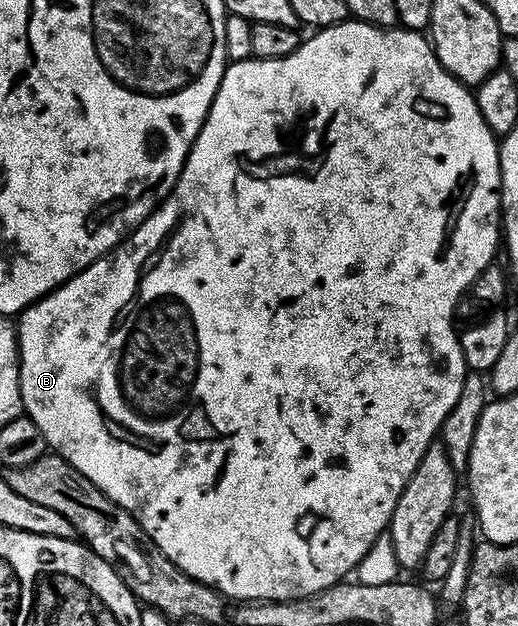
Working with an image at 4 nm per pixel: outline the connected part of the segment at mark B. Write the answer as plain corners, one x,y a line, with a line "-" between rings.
347,18
347,20
345,20
345,21
344,21
344,23
342,23
342,24
333,24
333,25
332,25
332,26
328,26
328,27
327,27
327,28
319,28
319,29
317,29
317,31
315,31
315,32
314,32
314,33
313,33
313,34
310,34
310,35
314,35
314,36
310,36
310,37
308,37
308,38
307,38
307,40
306,40
306,37
305,37
305,39
303,39
303,40
302,40
302,41
301,41
301,43
299,43
299,46
298,46
298,48
297,48
297,50
296,50
296,51
294,51
294,52
293,52
293,53
292,53
292,54
288,54
288,55
287,55
287,56
285,56
285,57
284,57
284,58
276,58
276,59
275,59
275,60
256,60
256,59
253,59
253,58
251,58
251,59
249,59
249,60
235,60
235,61
233,61
233,62
230,62
230,63
227,63
227,66
226,66
226,73
224,73
224,74
223,74
223,76
222,76
222,81
221,81
221,82
220,82
220,86
219,86
219,87
218,87
218,92
217,92
217,93
216,93
216,95
214,95
214,101
213,101
213,102
212,102
212,106
211,106
211,107
210,107
210,109
209,109
209,110
208,110
208,114
207,114
207,115
206,115
206,121
204,121
204,123
203,123
203,124
202,124
202,129
201,129
201,130
200,130
200,134
199,134
199,135
198,135
198,137
197,137
197,138
196,138
196,139
194,139
194,145
192,145
192,147
190,147
190,152
189,152
189,153
188,153
188,155
187,155
187,156
186,156
186,161
185,161
185,162
184,162
184,166
183,166
183,167
182,167
182,173
181,173
181,174
179,174
179,175
178,175
178,180
177,180
177,182
175,182
175,183
174,183
174,189
172,189
172,191
171,191
171,192
170,192
170,193
168,193
168,195
167,195
167,196
166,196
166,199
165,199
165,200
163,200
163,201
162,201
162,203
161,203
161,204
159,204
159,205
158,205
158,207
157,207
157,208
155,208
155,209
154,209
154,211
153,211
153,212
151,212
151,213
150,213
150,217
148,217
148,218
147,218
147,220
146,220
146,221
144,221
144,222
143,222
143,223
142,223
142,224
141,224
141,225
140,225
140,226
139,226
139,227
138,227
138,228
135,228
135,229
134,229
134,231
133,231
133,232
131,232
131,233
130,233
130,235
129,235
129,236
127,236
127,237
126,237
126,239
125,239
125,240
123,240
123,241
122,241
122,243
120,243
120,244
118,244
118,245
116,245
116,247
115,247
115,248
111,248
111,249
110,249
110,251
108,251
108,252
105,252
105,254
104,254
104,255
103,255
103,256
101,256
101,257
100,257
100,258
96,258
96,259
95,259
95,260
94,260
94,261
92,261
92,263
91,263
91,264
89,264
89,266
88,266
88,267
87,267
87,268
85,268
85,269
84,269
84,270
80,270
80,271
79,271
79,272
77,272
77,274
76,274
76,275
75,275
75,276
74,276
74,277
73,277
73,278
71,278
71,280
65,280
65,282
64,282
64,283
63,283
63,284
62,284
62,285
60,285
60,287
58,287
58,288
54,288
54,289
53,289
53,290
51,290
51,291
50,291
50,292
49,292
49,293
48,293
48,295
46,295
46,296
42,296
42,297
40,297
40,299
39,299
39,300
38,300
38,301
36,301
36,302
35,302
35,304
30,304
30,305
28,305
28,306
27,306
27,307
26,307
26,308
25,308
25,309
24,309
24,310
23,310
23,311
22,311
22,313
20,313
20,315
19,315
19,316
18,316
18,317
17,317
17,320
16,320
16,331
17,331
17,334
18,334
18,381
19,381
19,382
20,382
20,394
21,394
21,395
22,395
22,407
23,407
23,409
24,409
24,412
25,412
25,415
27,415
27,416
29,416
29,417
30,417
30,420
31,420
31,421
32,421
32,422
36,422
36,426
37,426
37,427
38,427
38,429
39,429
39,430
40,430
40,431
42,431
42,433
43,433
43,434
44,434
44,438
45,438
45,439
46,439
46,442
47,442
47,445
49,445
49,447
50,447
50,448
51,448
51,449
53,449
53,451
54,451
54,452
55,452
55,453
57,453
57,455
59,455
59,456
63,456
63,457
64,457
64,459
65,459
65,460
66,460
66,461
67,461
67,462
69,462
69,463
70,463
70,465
72,465
72,466
73,466
73,467
74,467
74,469
76,469
76,470
77,470
77,471
78,471
78,472
79,472
79,473
80,473
80,474
84,474
84,478
88,478
88,479
89,479
89,480
91,480
91,481
92,481
92,483
93,483
93,484
94,484
94,485
96,485
96,487
97,487
97,488
98,488
98,489
100,489
100,491
102,491
102,493
104,493
104,494
105,494
105,496
107,496
107,497
108,497
108,498
112,498
112,502
116,502
116,503
117,503
117,504
118,504
118,505
119,505
119,506
120,506
120,507
121,507
121,508
123,508
123,510
124,510
124,511
125,511
125,512
131,512
131,513
132,513
132,514
133,514
133,515
134,515
134,516
135,516
135,517
136,517
136,518
137,518
137,520
138,520
138,524
139,524
139,526
141,526
141,527
142,527
142,528
143,528
143,529
144,529
144,531
146,531
146,533
147,533
147,534
148,534
148,535
149,535
149,536
150,536
150,537
152,537
152,538
153,538
153,540
154,540
154,544
155,544
155,546
157,546
157,548
158,548
158,549
160,549
160,550
161,550
161,551
162,551
162,553
164,553
164,555
166,555
166,557
168,557
168,559
170,559
170,560
171,560
171,561
172,561
172,562
173,562
173,563
174,563
174,565
176,565
176,566
177,566
177,567
178,567
178,568
179,568
179,569
180,569
180,570
184,570
184,574
188,574
188,575
189,575
189,576
191,576
191,577
192,577
192,578
196,578
196,579
197,579
197,580
199,580
199,581
200,581
200,582
204,582
204,583
205,583
205,584
207,584
207,585
208,585
208,586
212,586
212,587
213,587
213,588
215,588
215,589
216,589
216,590
217,590
217,591
218,591
218,592
220,592
220,593
222,593
222,595
223,595
223,596
225,596
225,597
227,597
227,598
229,598
229,599
231,599
231,600
233,600
233,601
235,601
235,602
249,602
249,601
251,601
251,600
299,600
299,599
300,599
300,598
304,598
304,597
305,597
305,596
311,596
311,595
312,595
312,594
316,594
316,593
317,593
317,592
322,592
322,591
323,591
323,590
325,590
325,588
331,588
331,587
332,587
332,586
333,586
333,584
340,584
340,583
343,583
343,581
345,581
345,580
346,580
346,579
347,579
347,577
349,577
349,576
346,576
346,575
348,575
348,574
349,574
349,572
350,572
350,575
351,575
351,573
353,573
353,572
354,572
354,571
355,571
355,569
357,569
357,566
358,566
358,563
359,563
359,562
360,562
360,561
361,561
361,560
362,560
362,559
363,559
363,558
364,558
364,554
368,554
368,550
369,550
369,549
370,549
370,547
371,547
371,546
372,546
372,542
373,542
373,541
374,541
374,540
375,540
375,538
376,538
376,537
378,537
378,536
379,536
379,535
380,535
380,534
381,534
381,532
384,532
384,531
387,531
387,528
388,528
388,525
389,525
389,522
390,522
390,519
391,519
391,518
392,518
392,514
393,514
393,513
394,513
394,511
395,511
395,510
396,510
396,502
397,502
397,501
398,501
398,499
399,499
399,498
400,498
400,494
401,494
401,493
402,493
402,491
403,491
403,490
404,490
404,486
405,486
405,485
406,485
406,483
407,483
407,482
408,482
408,478
412,478
412,474
413,474
413,473
414,473
414,471
415,471
415,470
416,470
416,466
420,466
420,458
424,458
424,450
428,450
428,446
429,446
429,445
430,445
430,444
433,444
433,443
435,443
435,440
436,440
436,437
437,437
437,436
438,436
438,435
439,435
439,433
441,433
441,431
442,431
442,423
443,423
443,422
444,422
444,418
448,418
448,414
449,414
449,413
450,413
450,411
451,411
451,410
452,410
452,406
456,406
456,398
460,398
460,390
464,390
464,378
465,378
465,377
466,377
466,373
467,373
467,371
468,371
468,369
467,369
467,367
466,367
466,363
465,363
465,362
464,362
464,354
463,354
463,353
462,353
462,347
461,347
461,346
460,346
460,342
459,342
459,341
458,341
458,338
459,338
459,333
458,333
458,332
457,332
457,331
456,331
456,328
455,328
455,332
454,332
454,307
456,307
456,306
457,306
457,304
458,304
458,299
460,299
460,298
461,298
461,296
462,296
462,295
464,295
464,294
465,294
465,292
466,292
466,295
467,295
467,293
469,293
469,292
470,292
470,291
471,291
471,288
472,288
472,285
473,285
473,283
474,283
474,279
476,279
476,278
477,278
477,277
478,277
478,276
479,276
479,275
480,275
480,273
482,273
482,271
484,271
484,270
485,270
485,269
486,269
486,268
487,268
487,266
488,266
488,265
489,265
489,264
492,264
492,263
495,263
495,260
496,260
496,256
494,256
494,251
496,251
496,250
497,250
497,248
498,248
498,251
499,251
499,248
500,248
500,209
501,209
501,207
502,207
502,191
501,191
501,190
500,190
500,162
499,162
499,161
498,161
498,140
497,140
497,139
496,139
496,137
495,137
495,134
494,134
494,132
493,132
493,131
492,131
492,130
488,130
488,122
484,122
484,118
483,118
483,117
482,117
482,115
481,115
481,114
480,114
480,106
476,106
476,102
475,102
475,101
474,101
474,93
473,93
473,91
471,91
471,89
470,89
470,88
469,88
469,87
467,87
467,85
465,85
465,84
461,84
461,83
460,83
460,82
459,82
459,80
457,80
457,78
456,78
456,77
455,77
455,76
454,76
454,75
452,75
452,74
451,74
451,73
450,73
450,72
449,72
449,70
447,70
447,68
446,68
446,67
444,67
444,66
443,66
443,65
442,65
442,63
440,63
440,61
439,61
439,60
438,60
438,56
437,56
437,55
436,55
436,54
435,54
435,53
434,53
434,45
433,45
433,43
431,43
431,41
430,41
430,40
429,40
429,39
427,39
427,37
426,37
426,36
425,36
425,35
423,35
423,33
420,33
420,32
411,32
411,31
410,31
410,29
409,29
409,28
404,28
404,27
401,27
401,26
395,26
395,27
392,27
392,28
377,28
377,27
376,27
376,26
372,26
372,25
371,25
371,24
365,24
365,23
364,23
364,21
363,21
363,20
355,20
355,19
353,19
353,18

